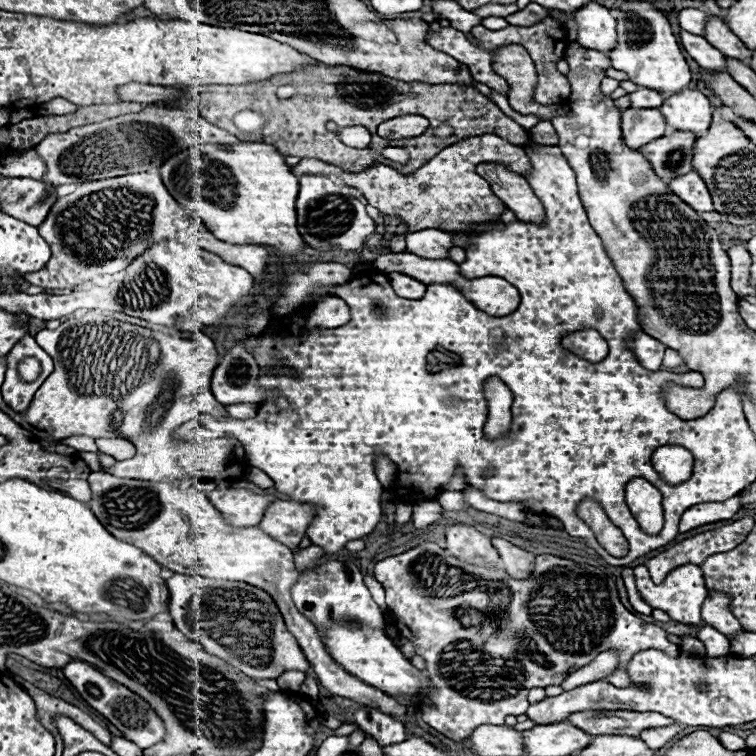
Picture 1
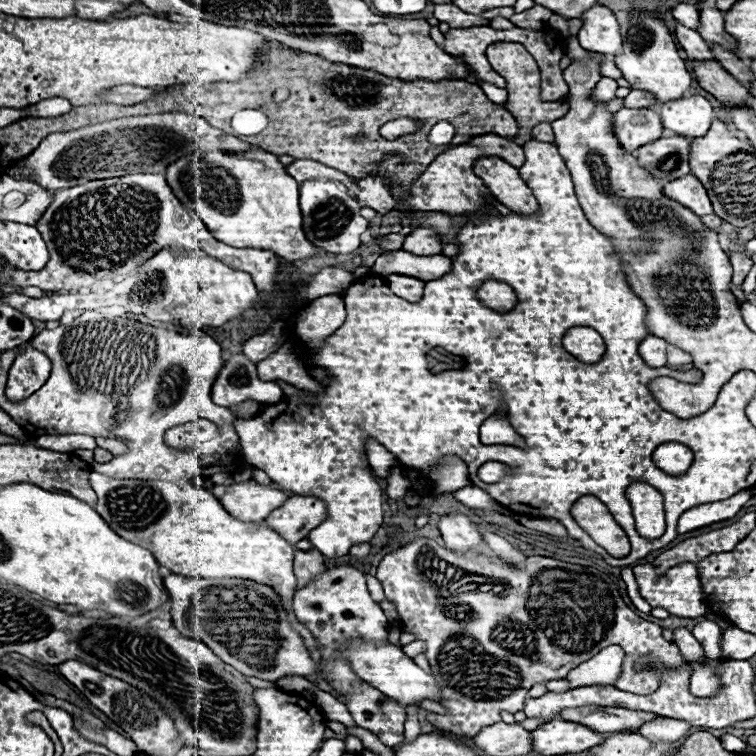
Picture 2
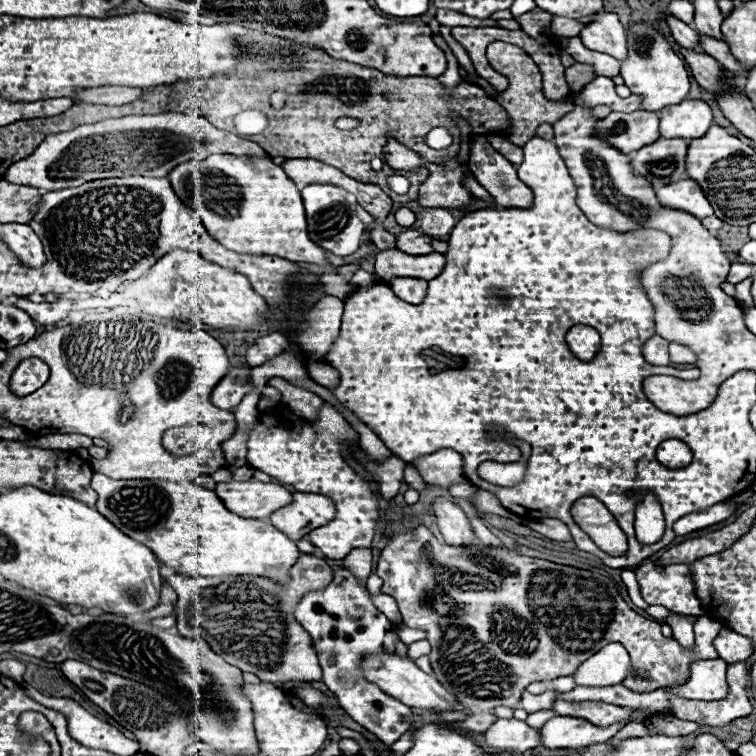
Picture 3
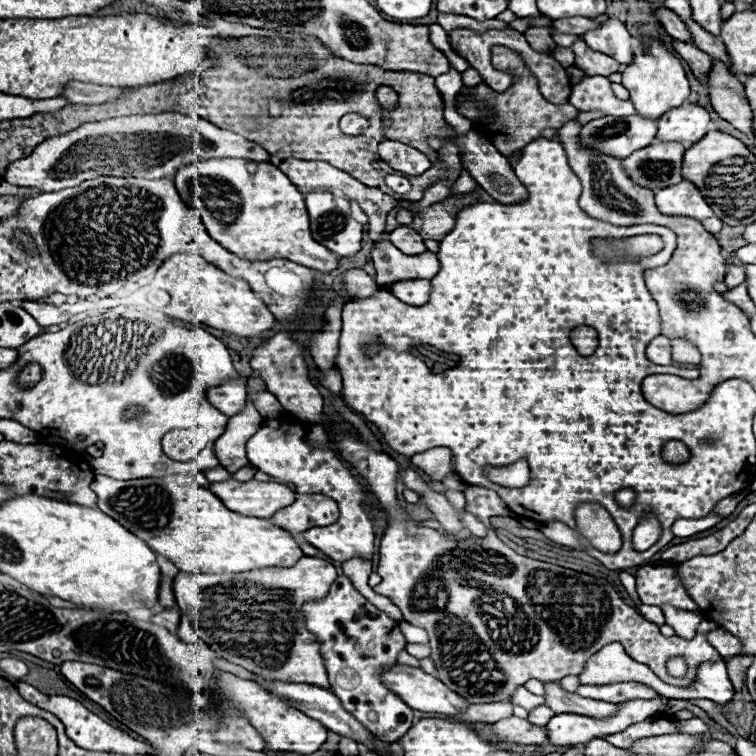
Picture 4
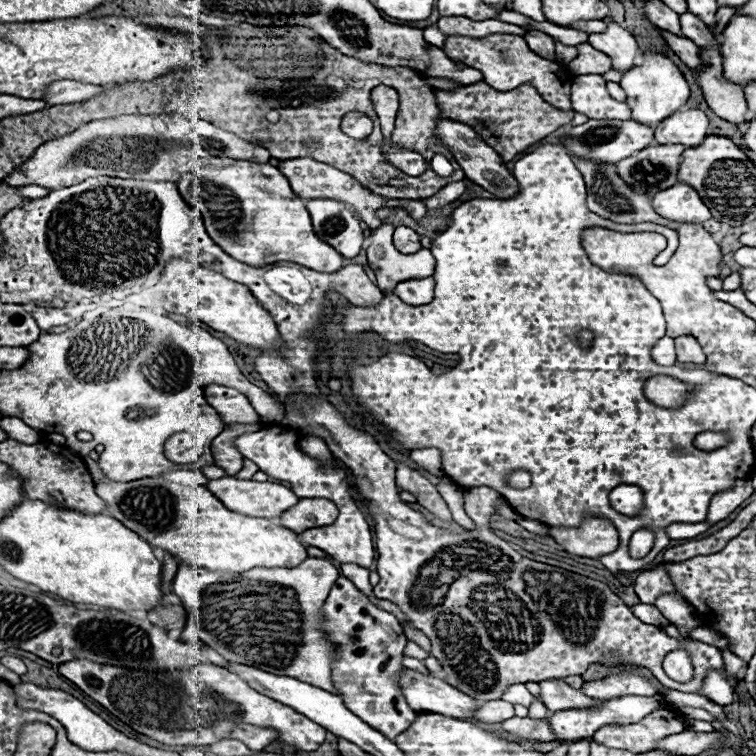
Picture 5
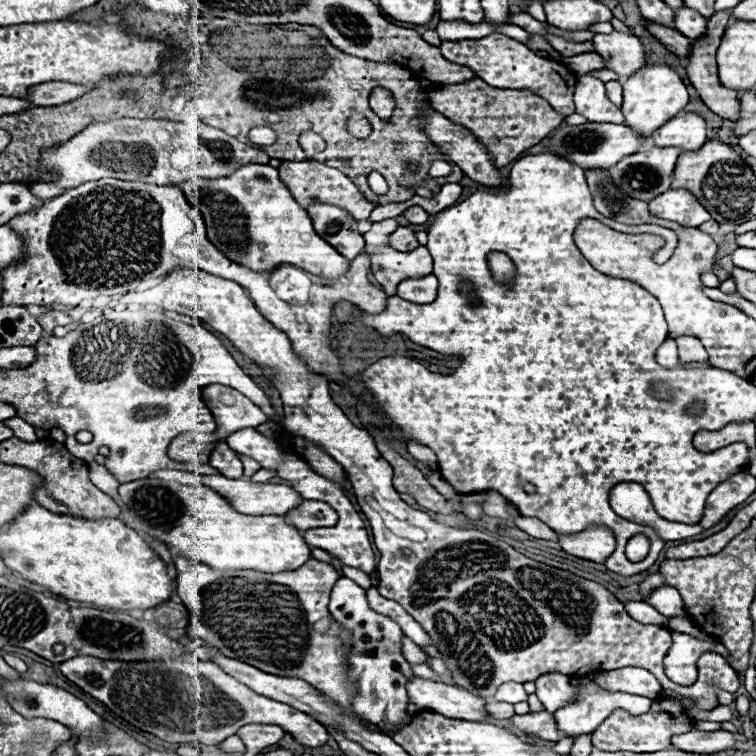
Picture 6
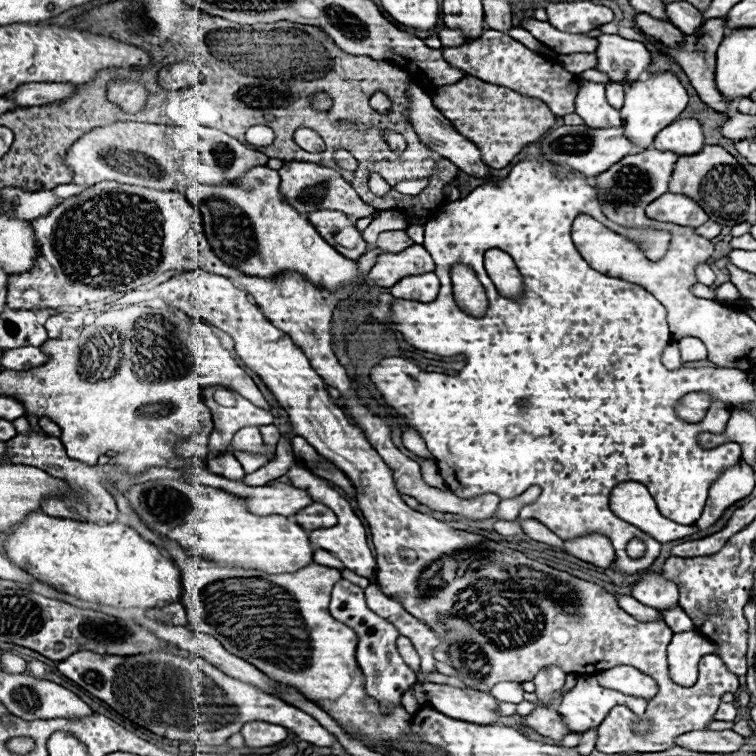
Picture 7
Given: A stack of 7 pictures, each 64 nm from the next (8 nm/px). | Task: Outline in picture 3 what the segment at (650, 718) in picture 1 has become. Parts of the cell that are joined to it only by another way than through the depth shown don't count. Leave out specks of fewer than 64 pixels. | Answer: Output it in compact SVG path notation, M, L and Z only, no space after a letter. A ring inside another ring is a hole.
M558 700L554 704L554 712L560 716L572 716L572 718L582 718L588 720L594 726L606 728L610 724L616 724L618 720L632 720L636 718L632 710L626 710L622 706L612 706L612 704L602 704L602 702L576 702L568 704Z

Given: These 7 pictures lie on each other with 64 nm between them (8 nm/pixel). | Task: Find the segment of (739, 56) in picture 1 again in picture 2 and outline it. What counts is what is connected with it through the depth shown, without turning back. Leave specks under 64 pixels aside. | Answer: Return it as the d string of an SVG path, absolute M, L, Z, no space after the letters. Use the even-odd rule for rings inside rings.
M702 8L700 10L700 36L708 40L708 44L718 44L728 52L736 52L736 40L724 30L724 14L716 8Z

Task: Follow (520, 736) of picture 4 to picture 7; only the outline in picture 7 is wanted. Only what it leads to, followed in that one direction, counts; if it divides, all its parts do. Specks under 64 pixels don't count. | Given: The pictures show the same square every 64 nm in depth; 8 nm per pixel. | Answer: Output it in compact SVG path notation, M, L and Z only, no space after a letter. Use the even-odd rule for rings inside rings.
M536 708L532 714L522 718L522 724L530 726L538 734L552 738L556 742L560 742L568 734L568 728L564 726L560 714L556 710L550 710L550 708Z

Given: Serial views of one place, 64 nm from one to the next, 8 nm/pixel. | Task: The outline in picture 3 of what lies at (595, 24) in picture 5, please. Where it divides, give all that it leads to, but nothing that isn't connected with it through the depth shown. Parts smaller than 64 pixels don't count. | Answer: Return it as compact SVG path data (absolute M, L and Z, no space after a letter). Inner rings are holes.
M554 16L552 24L550 24L552 34L554 36L562 36L562 38L578 36L582 28L584 28L584 24L580 24L578 20L568 20L568 18L560 18L560 16Z

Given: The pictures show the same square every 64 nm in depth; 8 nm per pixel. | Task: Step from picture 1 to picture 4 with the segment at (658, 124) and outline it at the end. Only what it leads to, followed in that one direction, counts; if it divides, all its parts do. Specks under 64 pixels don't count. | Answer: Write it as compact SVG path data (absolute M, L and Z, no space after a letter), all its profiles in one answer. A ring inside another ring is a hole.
M640 114L604 116L582 126L584 146L616 158L628 158L632 152L650 146L656 140L656 120Z

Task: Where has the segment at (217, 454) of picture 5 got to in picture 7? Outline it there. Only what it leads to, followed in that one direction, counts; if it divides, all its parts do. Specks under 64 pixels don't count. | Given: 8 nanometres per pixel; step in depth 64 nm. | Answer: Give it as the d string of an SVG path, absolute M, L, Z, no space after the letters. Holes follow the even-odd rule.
M232 450L222 452L214 458L208 460L208 470L216 472L218 476L228 476L228 480L242 480L244 478L244 470L240 466L240 462L234 458Z

